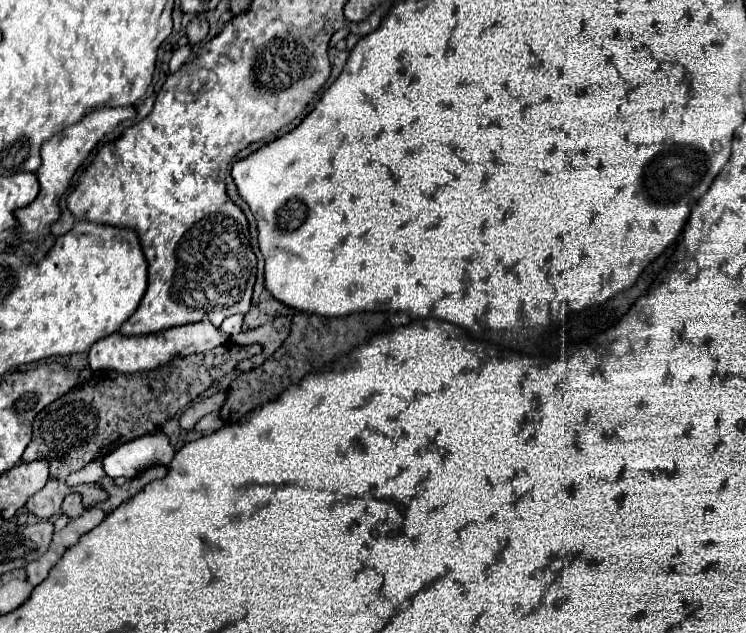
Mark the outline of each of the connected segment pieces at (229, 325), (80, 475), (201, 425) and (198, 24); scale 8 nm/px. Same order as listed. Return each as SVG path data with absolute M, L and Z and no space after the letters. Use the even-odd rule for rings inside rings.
M230 315L222 321L222 331L226 331L228 335L236 335L242 331L242 315Z
M96 459L90 465L86 465L84 469L72 473L68 477L68 485L74 487L74 485L80 485L80 483L94 483L94 481L100 481L102 477L104 477L104 469L100 465L100 459Z
M214 411L214 413L208 413L204 415L196 425L194 425L194 431L200 431L200 433L212 433L216 429L220 429L224 423L220 419L220 413Z
M203 15L194 17L194 19L188 23L188 27L186 27L186 35L188 35L188 41L190 41L192 45L200 43L200 41L208 35L207 19Z

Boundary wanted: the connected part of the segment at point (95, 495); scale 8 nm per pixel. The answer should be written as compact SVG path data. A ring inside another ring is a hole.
M94 485L78 487L78 491L84 491L84 493L82 493L82 497L84 497L84 507L96 505L96 503L100 503L100 501L104 501L104 499L108 497L100 487L94 487Z

